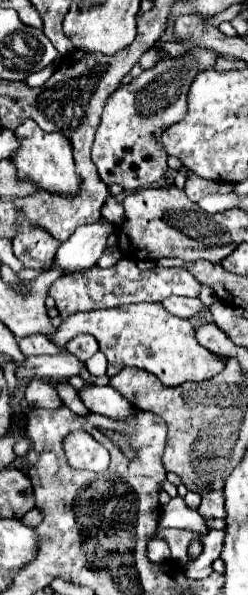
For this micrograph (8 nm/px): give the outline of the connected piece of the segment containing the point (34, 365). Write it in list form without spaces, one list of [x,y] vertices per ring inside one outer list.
[[[58,353],[58,355],[40,355],[40,357],[26,357],[24,365],[16,369],[16,377],[32,379],[32,377],[74,377],[80,375],[84,369],[84,363],[70,355],[70,353]]]

